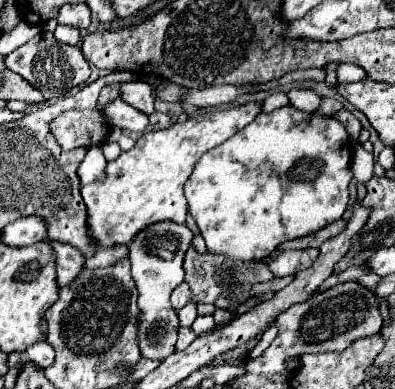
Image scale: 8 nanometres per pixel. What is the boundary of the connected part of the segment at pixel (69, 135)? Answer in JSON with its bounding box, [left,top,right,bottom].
[50,86,120,150]

